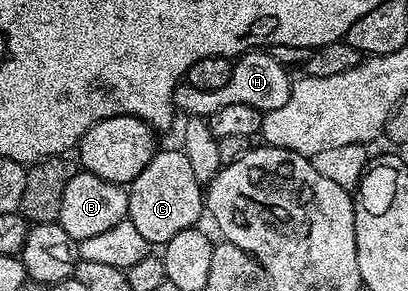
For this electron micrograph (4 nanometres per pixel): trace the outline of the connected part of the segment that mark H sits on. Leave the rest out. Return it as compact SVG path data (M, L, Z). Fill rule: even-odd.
M256 50L254 52L245 52L238 57L231 65L231 77L221 90L197 90L185 82L180 83L175 89L174 107L184 112L184 117L192 116L208 117L212 116L221 106L253 106L264 114L278 110L285 106L289 99L289 90L293 76L288 69L284 68L277 58L273 58L270 51Z

